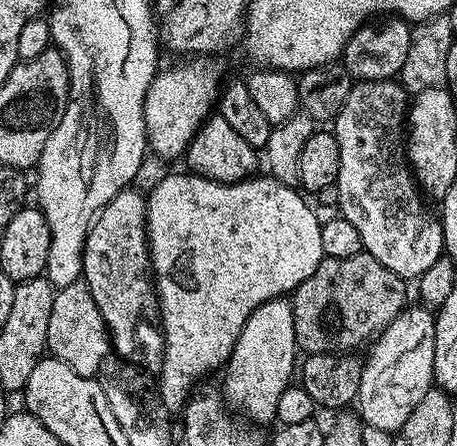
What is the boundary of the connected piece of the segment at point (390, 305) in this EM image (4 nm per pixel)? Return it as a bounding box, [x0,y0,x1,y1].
[291,251,407,353]

